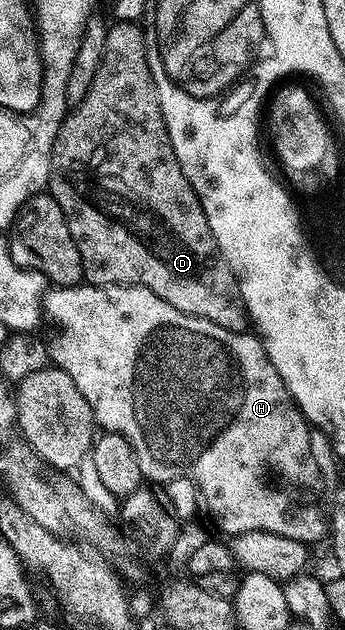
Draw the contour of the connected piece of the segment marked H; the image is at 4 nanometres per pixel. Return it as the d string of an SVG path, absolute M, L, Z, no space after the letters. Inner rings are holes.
M82 282L76 288L50 287L43 296L43 316L46 321L49 319L57 327L53 340L48 341L50 361L67 374L71 374L71 382L79 386L79 394L83 394L83 398L87 398L87 406L91 406L96 427L105 432L118 432L131 442L139 458L142 477L149 479L150 476L151 479L157 480L161 472L167 471L168 468L178 468L176 471L180 475L188 476L197 483L204 507L206 504L213 511L218 526L223 531L230 532L230 537L238 537L247 531L269 531L271 534L285 535L302 542L326 539L327 524L317 524L317 520L313 520L313 504L305 504L309 496L317 495L314 492L305 492L305 496L297 500L297 492L293 492L297 484L301 484L301 488L309 488L309 480L313 480L313 464L309 464L309 460L315 455L315 449L309 441L310 425L293 400L293 395L287 390L283 378L279 378L271 358L265 353L265 348L256 335L232 332L210 320L183 314L183 310L175 310L171 302L159 298L159 294L138 284ZM277 476L281 476L281 480L293 480L293 484L269 484L269 480L277 480Z

